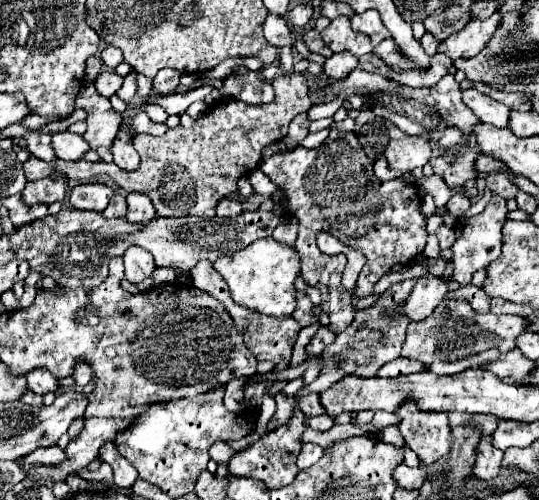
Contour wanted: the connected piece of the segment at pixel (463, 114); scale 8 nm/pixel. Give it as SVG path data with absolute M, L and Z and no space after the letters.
M355 69L347 79L343 81L331 81L331 85L323 87L321 93L325 97L335 93L345 93L349 89L367 87L371 91L371 111L377 117L385 117L393 121L401 131L409 135L419 135L429 141L433 155L431 155L431 167L439 177L445 179L449 187L459 187L465 191L465 183L477 179L477 169L473 163L477 161L477 155L481 155L481 149L477 147L477 139L473 135L473 127L481 123L473 111L461 101L459 83L453 75L445 75L433 89L411 89L405 85L399 85L395 81L387 81L381 75L365 73L363 69Z

